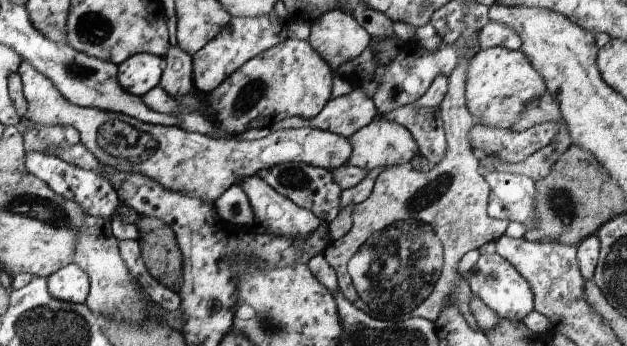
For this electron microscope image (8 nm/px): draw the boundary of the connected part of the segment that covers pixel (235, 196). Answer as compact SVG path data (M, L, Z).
M239 184L229 187L215 201L215 207L220 219L232 226L235 234L240 235L242 232L254 228L255 213L251 201Z

